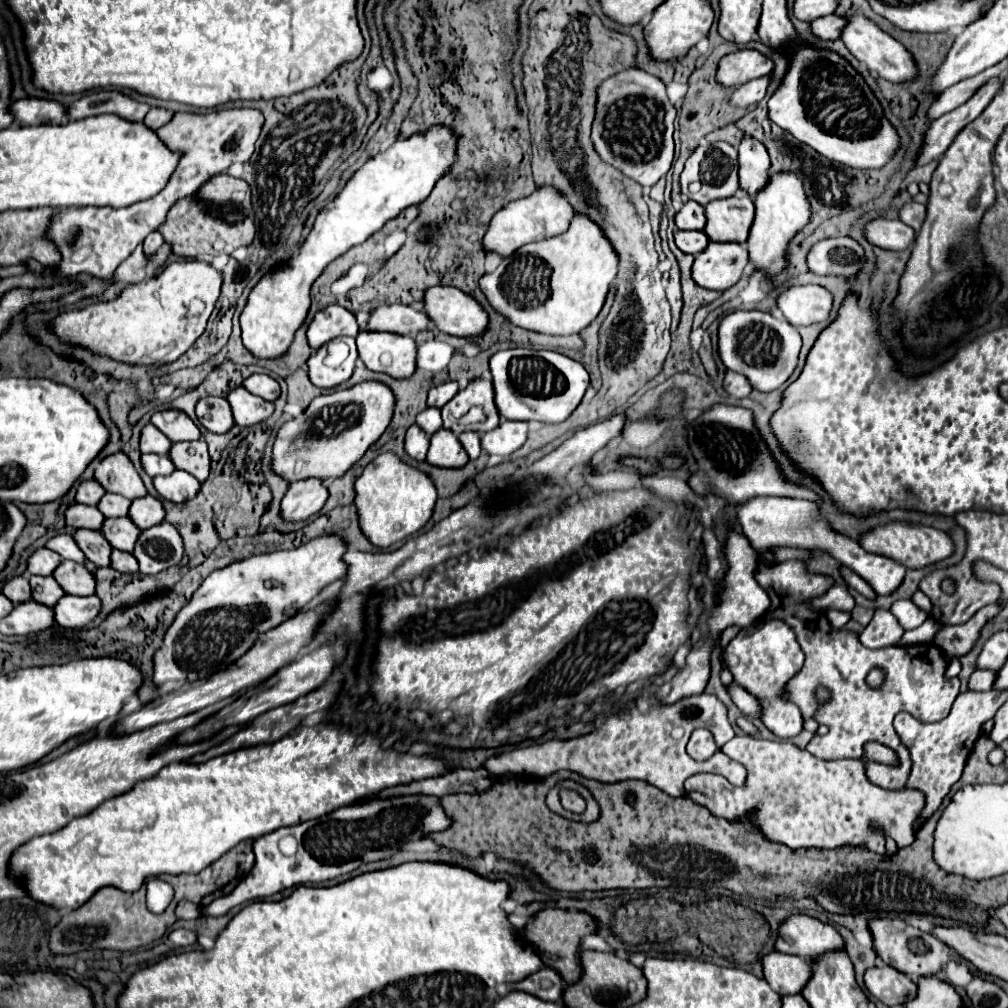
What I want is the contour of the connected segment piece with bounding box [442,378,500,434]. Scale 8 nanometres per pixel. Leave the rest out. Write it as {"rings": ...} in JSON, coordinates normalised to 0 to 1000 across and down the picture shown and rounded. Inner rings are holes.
{"rings":[[[470,375],[460,387],[456,387],[440,405],[438,405],[438,417],[440,417],[440,425],[456,431],[460,427],[474,427],[476,431],[492,425],[496,421],[496,413],[494,407],[490,403],[490,387],[488,387],[488,379],[480,377],[480,375]],[[468,403],[476,403],[480,407],[482,417],[474,419],[474,421],[456,421],[456,415],[468,405]]]}

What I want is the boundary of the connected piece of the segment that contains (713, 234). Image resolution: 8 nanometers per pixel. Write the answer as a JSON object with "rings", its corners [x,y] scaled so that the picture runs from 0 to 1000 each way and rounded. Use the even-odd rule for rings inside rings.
{"rings":[[[714,196],[714,198],[706,198],[700,204],[700,226],[698,230],[702,232],[702,236],[706,240],[732,240],[738,242],[742,238],[742,228],[746,224],[748,218],[748,200],[744,196]]]}

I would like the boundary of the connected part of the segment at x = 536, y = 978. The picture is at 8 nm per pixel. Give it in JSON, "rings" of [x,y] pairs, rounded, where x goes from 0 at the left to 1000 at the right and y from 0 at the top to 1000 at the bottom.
{"rings":[[[540,958],[534,964],[530,964],[528,968],[524,968],[522,972],[518,972],[516,976],[512,976],[512,982],[528,984],[528,986],[536,988],[538,992],[556,994],[558,984],[560,984],[560,970],[556,966],[552,966],[548,960]]]}

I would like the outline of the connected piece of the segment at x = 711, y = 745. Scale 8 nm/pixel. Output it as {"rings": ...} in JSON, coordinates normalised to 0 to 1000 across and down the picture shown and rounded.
{"rings":[[[688,724],[687,730],[685,730],[685,734],[683,734],[681,746],[688,754],[692,754],[692,756],[702,754],[710,746],[710,736],[708,736],[706,726],[702,726],[702,724]]]}

